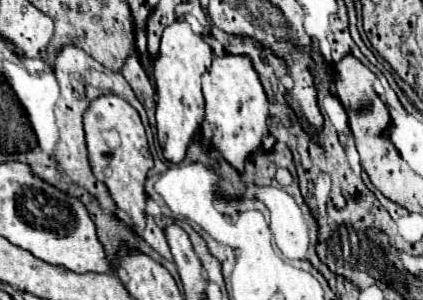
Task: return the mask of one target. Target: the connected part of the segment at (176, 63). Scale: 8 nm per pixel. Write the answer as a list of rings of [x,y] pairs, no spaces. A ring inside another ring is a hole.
[[[183,18],[175,20],[163,30],[159,56],[153,62],[153,76],[157,88],[157,138],[163,148],[163,156],[179,164],[185,158],[185,150],[191,138],[197,138],[203,122],[203,92],[201,78],[211,66],[213,50],[203,34],[195,34]]]

